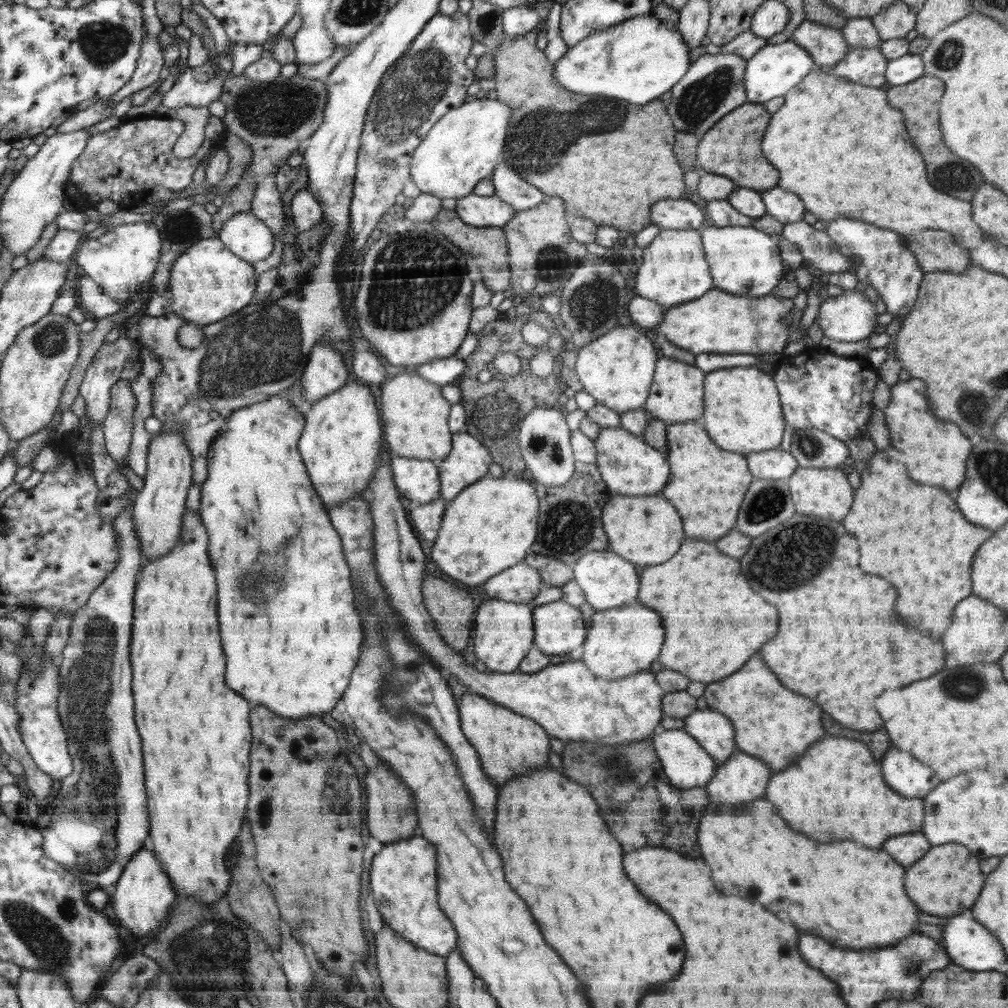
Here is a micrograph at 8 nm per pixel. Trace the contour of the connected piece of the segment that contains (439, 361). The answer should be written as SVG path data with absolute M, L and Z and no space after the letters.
M453 355L452 358L436 358L430 362L417 365L414 369L422 378L428 382L445 384L456 382L460 378L462 371L466 368L466 363Z

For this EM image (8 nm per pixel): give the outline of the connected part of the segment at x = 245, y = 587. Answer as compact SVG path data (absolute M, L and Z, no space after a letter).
M274 395L268 397L266 401L244 407L244 410L235 410L231 415L232 422L228 422L228 430L224 430L220 438L215 438L216 446L211 446L208 460L210 468L207 470L208 482L203 482L204 488L201 488L199 506L203 525L208 526L207 533L212 534L212 550L207 551L208 554L212 554L212 562L216 562L216 578L220 578L220 632L222 632L220 638L226 652L226 686L230 690L236 690L242 698L248 698L252 706L265 706L280 716L290 716L290 718L304 718L313 714L322 716L324 712L330 712L338 704L340 696L348 688L348 680L351 680L355 667L362 660L362 646L366 635L362 629L362 617L355 606L351 570L340 544L340 535L332 526L330 514L310 480L297 447L306 425L305 413L300 412L286 397Z

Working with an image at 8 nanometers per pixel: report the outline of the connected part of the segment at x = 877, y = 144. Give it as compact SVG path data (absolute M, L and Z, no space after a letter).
M815 67L812 69L794 88L787 90L783 96L785 98L784 104L778 109L778 112L771 114L771 119L768 125L768 130L762 138L762 152L768 158L768 162L772 166L778 168L780 172L780 188L790 190L794 194L798 194L806 206L808 212L816 214L818 219L825 221L836 220L836 218L856 218L856 220L864 220L888 230L894 230L901 235L912 234L912 232L922 232L926 229L939 230L941 232L948 232L952 234L962 246L974 248L981 242L984 235L983 230L974 222L972 214L972 206L970 202L962 202L956 198L948 198L942 200L938 198L938 192L928 184L926 180L926 164L920 156L920 152L914 148L912 138L908 136L908 130L904 128L905 118L900 110L887 104L886 88L868 87L861 83L850 82L847 78L840 78L835 72L831 72L831 67Z

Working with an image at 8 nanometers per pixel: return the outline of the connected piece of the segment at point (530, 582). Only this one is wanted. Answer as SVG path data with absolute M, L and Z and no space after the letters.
M522 560L518 565L495 574L484 584L484 590L490 598L528 604L544 586L539 571Z

